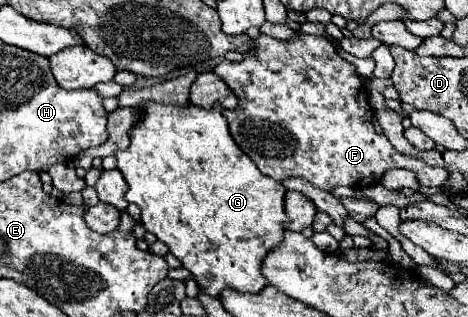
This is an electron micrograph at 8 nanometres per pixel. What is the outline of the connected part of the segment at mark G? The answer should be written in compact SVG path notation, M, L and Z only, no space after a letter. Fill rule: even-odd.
M144 100L136 106L136 112L138 112L138 120L130 128L130 146L124 152L116 152L114 156L118 160L118 170L122 172L124 180L128 182L126 200L136 204L142 210L144 228L148 232L156 234L156 238L162 240L170 248L170 252L182 262L182 266L192 272L192 276L198 280L200 288L204 288L210 296L218 298L222 288L234 288L238 292L258 292L258 290L262 290L268 282L264 280L264 276L260 272L260 262L262 262L262 258L266 256L268 250L272 250L276 244L282 242L282 230L284 230L282 224L288 220L286 214L284 214L286 188L280 182L274 182L272 178L258 174L258 168L254 166L254 162L250 162L250 158L246 154L242 154L242 150L238 150L238 144L234 142L234 138L230 138L222 110L202 110L198 106L188 106L188 104L176 106L176 104L164 104L164 102L156 102L156 100Z

